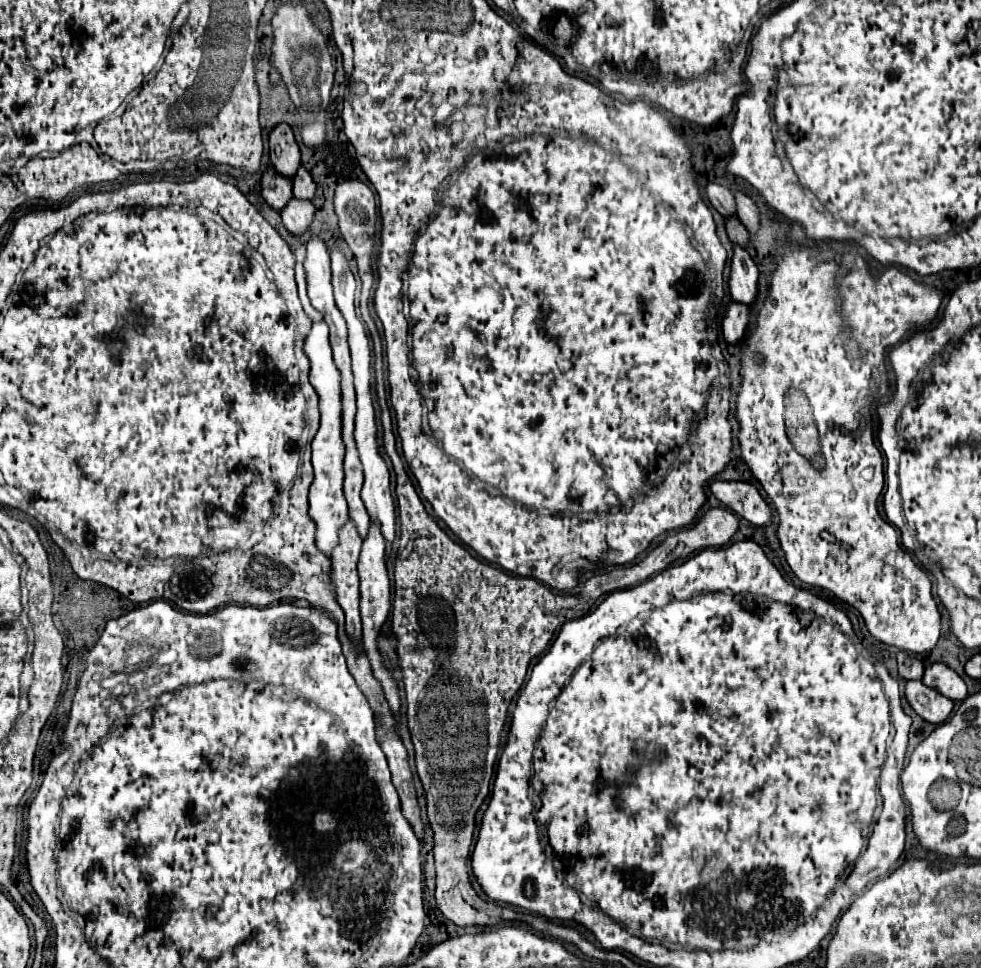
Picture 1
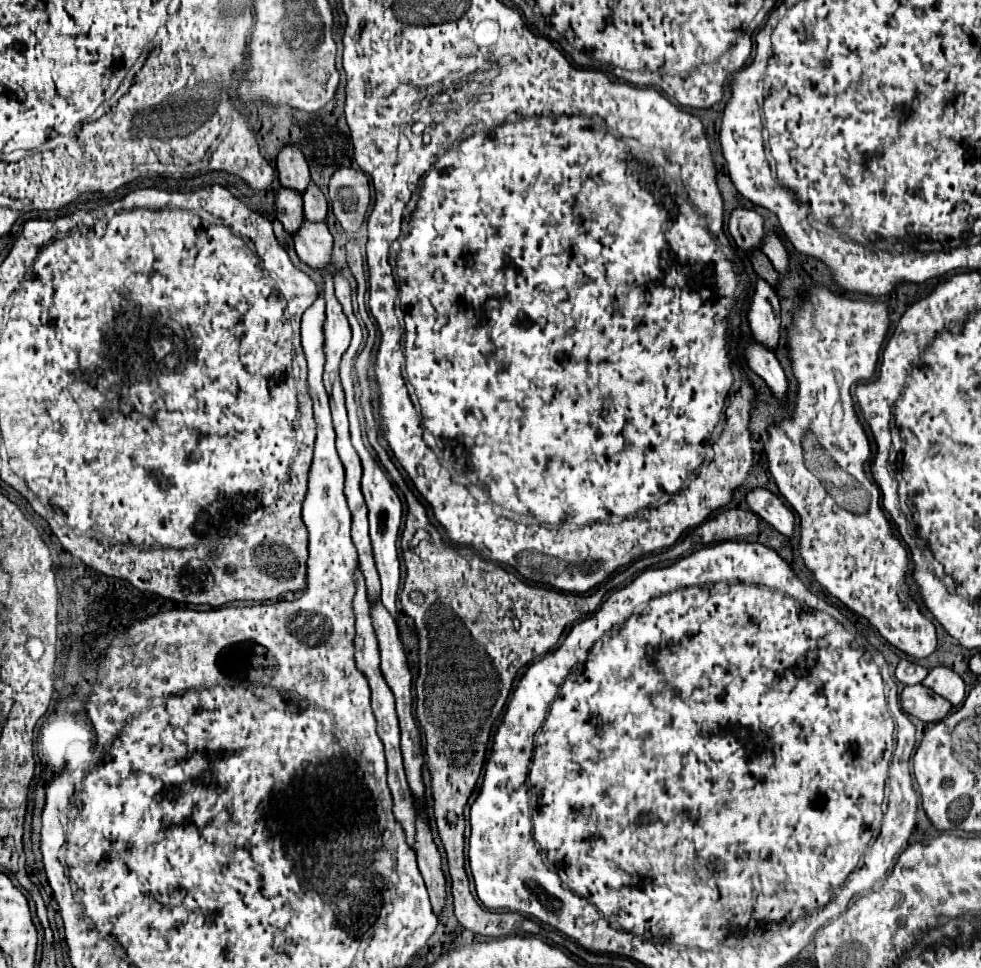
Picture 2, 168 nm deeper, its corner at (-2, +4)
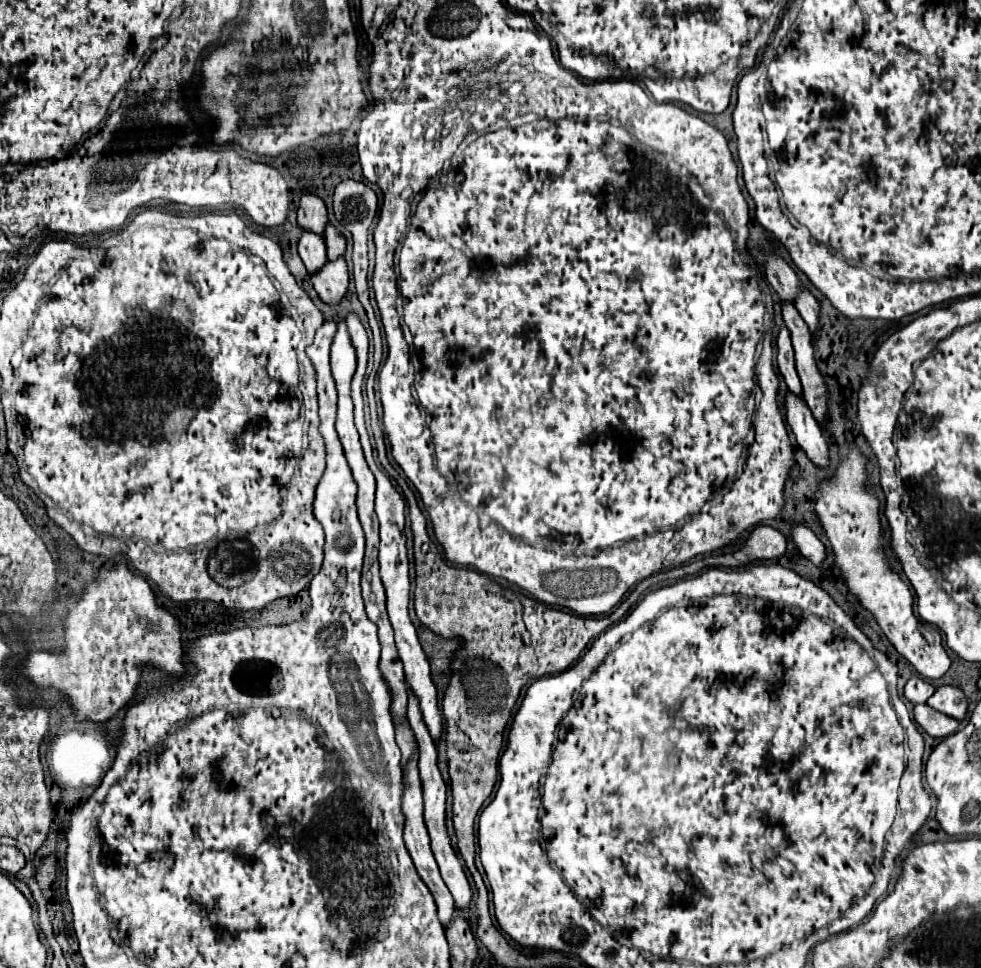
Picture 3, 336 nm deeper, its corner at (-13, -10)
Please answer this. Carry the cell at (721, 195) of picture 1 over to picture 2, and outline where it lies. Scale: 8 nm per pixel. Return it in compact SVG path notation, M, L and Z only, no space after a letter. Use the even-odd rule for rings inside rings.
M734 209L728 219L728 231L740 249L752 251L752 247L760 247L760 235L764 233L764 221L756 211Z

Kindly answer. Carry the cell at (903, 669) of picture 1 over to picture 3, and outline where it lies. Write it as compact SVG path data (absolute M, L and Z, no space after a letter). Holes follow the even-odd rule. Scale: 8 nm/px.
M911 677L905 683L905 699L911 703L927 703L927 699L933 691L935 691L935 687L921 677Z

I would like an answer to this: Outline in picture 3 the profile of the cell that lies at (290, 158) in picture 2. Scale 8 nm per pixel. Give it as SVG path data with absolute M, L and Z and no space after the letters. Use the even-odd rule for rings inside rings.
M315 195L301 197L299 209L297 209L297 225L299 225L299 229L323 235L327 223L329 223L329 219L327 219L325 203Z

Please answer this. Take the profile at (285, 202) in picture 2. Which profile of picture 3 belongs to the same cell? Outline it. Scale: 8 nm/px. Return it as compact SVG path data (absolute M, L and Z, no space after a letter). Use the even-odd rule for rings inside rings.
M303 231L301 241L299 241L299 255L301 255L301 259L303 259L305 267L307 267L307 273L315 275L315 271L319 271L327 263L323 237Z

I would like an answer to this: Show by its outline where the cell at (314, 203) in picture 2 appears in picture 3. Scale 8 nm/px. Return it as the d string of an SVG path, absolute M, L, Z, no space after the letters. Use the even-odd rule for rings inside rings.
M327 225L325 245L327 245L327 257L329 257L329 261L335 261L335 259L343 257L343 253L345 253L345 237L339 235L333 225Z

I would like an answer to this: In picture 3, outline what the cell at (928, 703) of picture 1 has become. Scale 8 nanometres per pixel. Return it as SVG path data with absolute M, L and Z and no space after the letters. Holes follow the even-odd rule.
M915 705L913 717L921 725L921 729L931 737L947 737L959 727L959 721L931 709L929 705Z

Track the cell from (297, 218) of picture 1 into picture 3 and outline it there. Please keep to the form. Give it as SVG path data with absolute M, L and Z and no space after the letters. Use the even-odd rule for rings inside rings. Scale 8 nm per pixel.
M337 259L337 263L329 261L321 271L317 271L311 277L311 281L319 299L331 307L337 307L345 297L347 285L349 285L345 259Z

